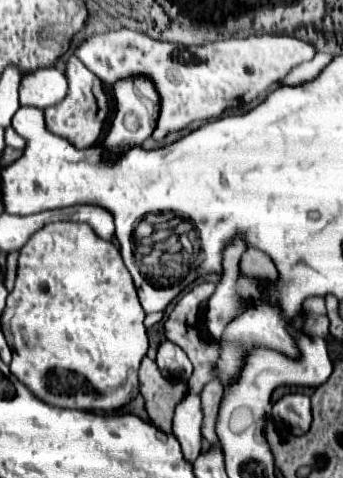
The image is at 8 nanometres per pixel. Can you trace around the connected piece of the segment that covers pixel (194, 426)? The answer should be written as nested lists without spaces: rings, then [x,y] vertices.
[[[187,394],[175,408],[173,416],[173,434],[177,436],[183,454],[189,462],[193,462],[201,452],[201,400],[199,394]]]

